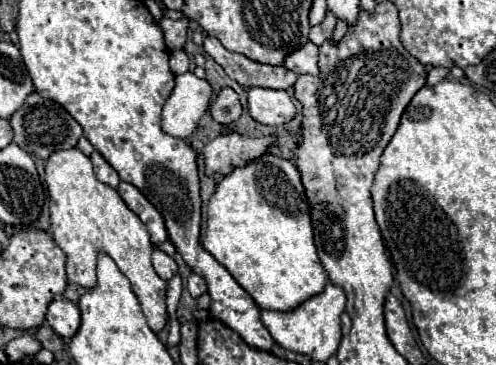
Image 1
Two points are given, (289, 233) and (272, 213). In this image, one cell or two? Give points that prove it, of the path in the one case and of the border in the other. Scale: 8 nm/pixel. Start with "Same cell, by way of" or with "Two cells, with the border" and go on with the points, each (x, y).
Same cell, by way of (276, 227)

